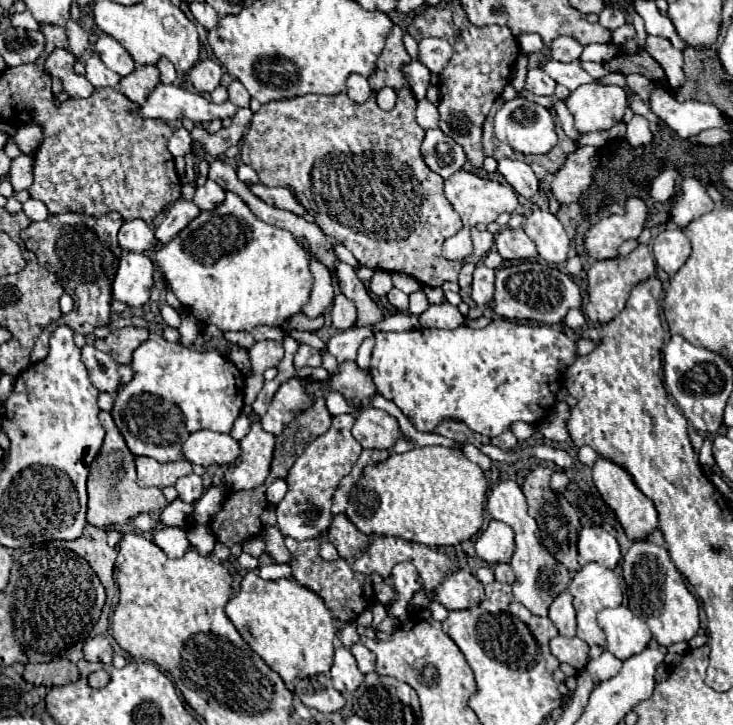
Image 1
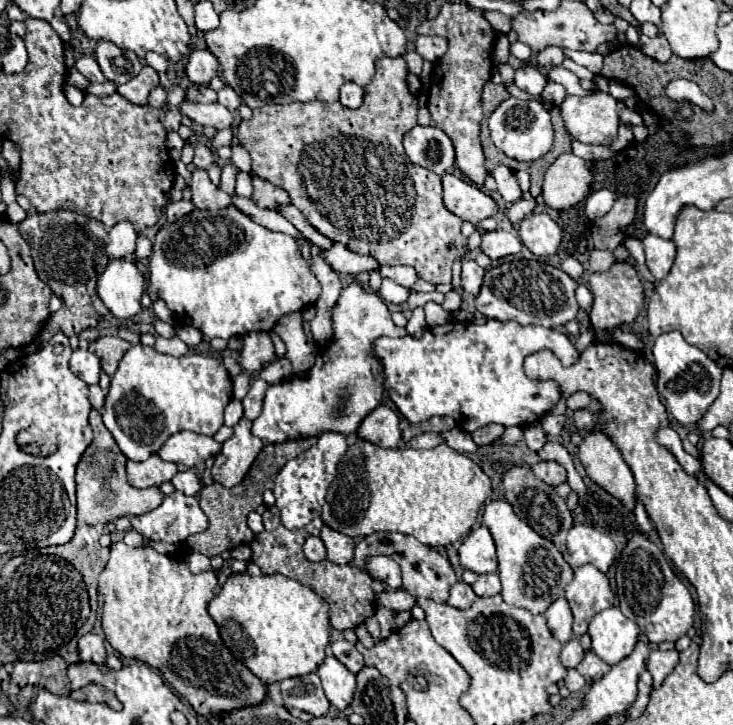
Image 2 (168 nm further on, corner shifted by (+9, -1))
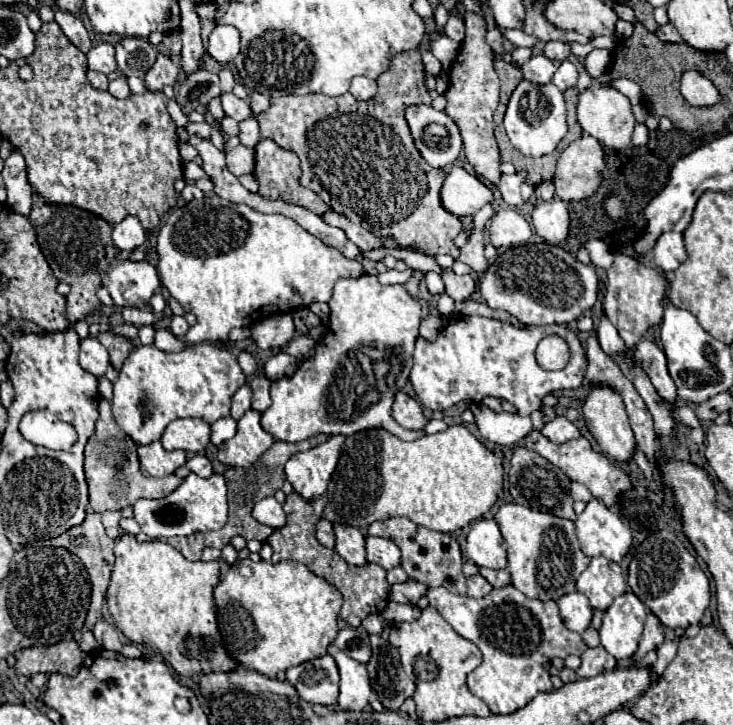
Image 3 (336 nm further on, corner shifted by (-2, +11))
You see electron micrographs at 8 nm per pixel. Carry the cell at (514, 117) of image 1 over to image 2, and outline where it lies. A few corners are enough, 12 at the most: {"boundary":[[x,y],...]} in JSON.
{"boundary":[[510,96],[490,116],[496,148],[518,162],[552,146],[538,98]]}

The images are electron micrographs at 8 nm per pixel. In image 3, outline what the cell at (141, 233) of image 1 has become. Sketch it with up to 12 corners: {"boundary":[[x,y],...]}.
{"boundary":[[125,216],[113,226],[113,244],[135,250],[145,242],[137,216]]}

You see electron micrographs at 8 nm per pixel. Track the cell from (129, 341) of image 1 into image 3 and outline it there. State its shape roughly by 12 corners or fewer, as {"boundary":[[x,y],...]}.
{"boundary":[[101,332],[99,342],[109,350],[111,366],[119,370],[133,352],[129,338]]}

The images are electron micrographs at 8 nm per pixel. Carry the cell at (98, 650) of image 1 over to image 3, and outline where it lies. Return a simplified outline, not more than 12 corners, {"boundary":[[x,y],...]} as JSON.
{"boundary":[[105,620],[93,626],[93,636],[105,650],[121,652],[117,630]]}

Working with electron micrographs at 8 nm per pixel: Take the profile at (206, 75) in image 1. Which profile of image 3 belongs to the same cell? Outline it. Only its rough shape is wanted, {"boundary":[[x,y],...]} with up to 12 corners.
{"boundary":[[215,26],[207,54],[221,64],[239,54],[239,32]]}

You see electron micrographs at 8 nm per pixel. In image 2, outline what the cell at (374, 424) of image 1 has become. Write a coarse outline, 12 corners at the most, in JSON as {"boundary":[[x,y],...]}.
{"boundary":[[380,404],[360,424],[358,438],[396,448],[398,414]]}

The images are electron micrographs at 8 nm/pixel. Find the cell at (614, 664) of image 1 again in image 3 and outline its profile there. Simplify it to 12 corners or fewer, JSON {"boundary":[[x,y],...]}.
{"boundary":[[587,648],[577,676],[609,672],[617,660],[603,648]]}

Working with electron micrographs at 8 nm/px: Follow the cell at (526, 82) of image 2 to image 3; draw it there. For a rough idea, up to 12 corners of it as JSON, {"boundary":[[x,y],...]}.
{"boundary":[[543,54],[521,66],[523,78],[549,84],[557,70]]}

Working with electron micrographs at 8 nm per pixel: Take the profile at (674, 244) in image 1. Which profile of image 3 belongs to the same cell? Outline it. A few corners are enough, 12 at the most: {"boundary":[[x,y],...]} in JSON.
{"boundary":[[663,232],[653,262],[663,272],[687,260],[683,234]]}

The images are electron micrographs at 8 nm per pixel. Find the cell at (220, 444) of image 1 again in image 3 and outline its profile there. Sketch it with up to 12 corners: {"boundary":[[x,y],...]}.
{"boundary":[[199,418],[173,420],[161,444],[201,452],[211,426]]}

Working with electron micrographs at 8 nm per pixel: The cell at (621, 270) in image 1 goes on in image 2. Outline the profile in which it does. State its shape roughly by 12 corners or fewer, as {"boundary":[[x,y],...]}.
{"boundary":[[630,262],[590,274],[598,342],[632,324],[644,288]]}

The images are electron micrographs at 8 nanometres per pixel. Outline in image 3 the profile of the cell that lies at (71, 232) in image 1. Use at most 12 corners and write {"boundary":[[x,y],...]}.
{"boundary":[[65,204],[29,220],[73,326],[101,306],[111,224]]}

